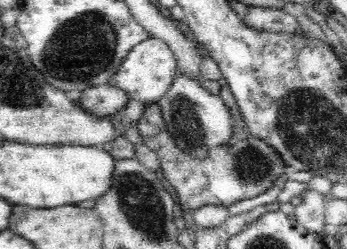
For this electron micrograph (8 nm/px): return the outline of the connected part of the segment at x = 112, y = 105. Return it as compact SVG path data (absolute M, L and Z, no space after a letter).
M111 81L108 84L83 90L76 103L84 111L102 118L113 115L118 110L122 111L128 101L128 96L125 96L125 92L116 88L116 85Z

